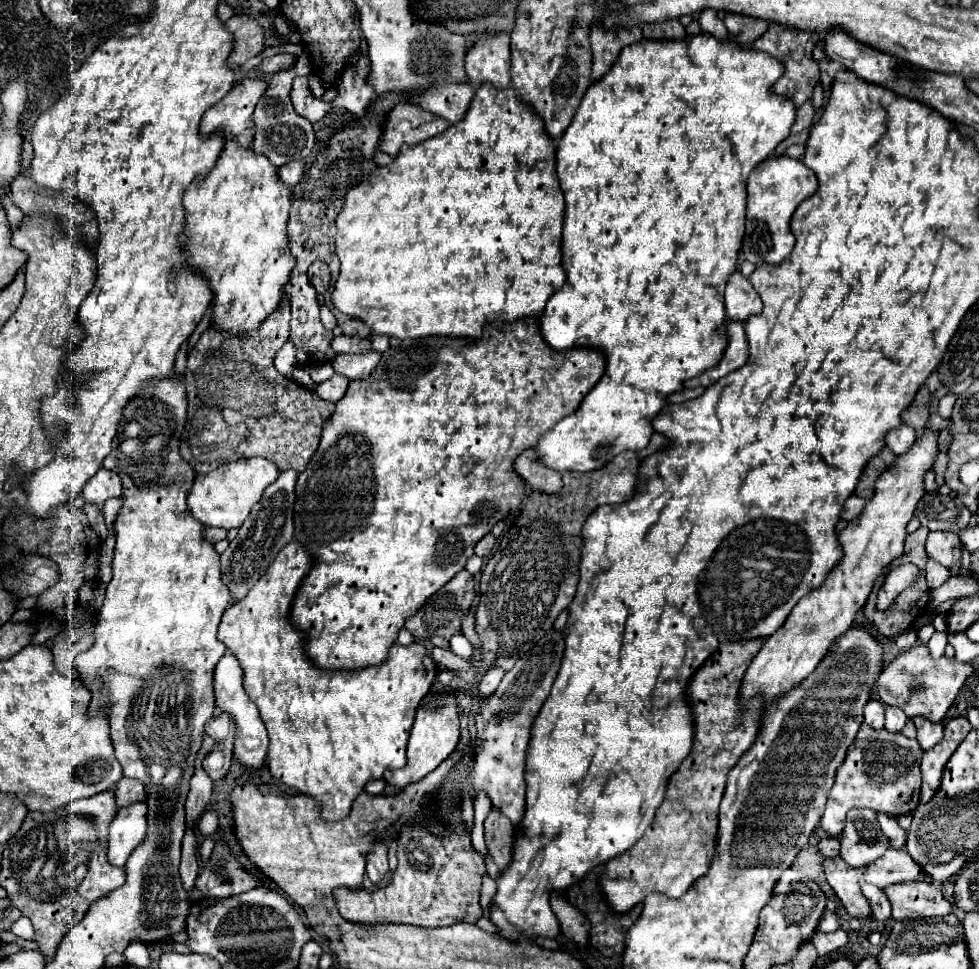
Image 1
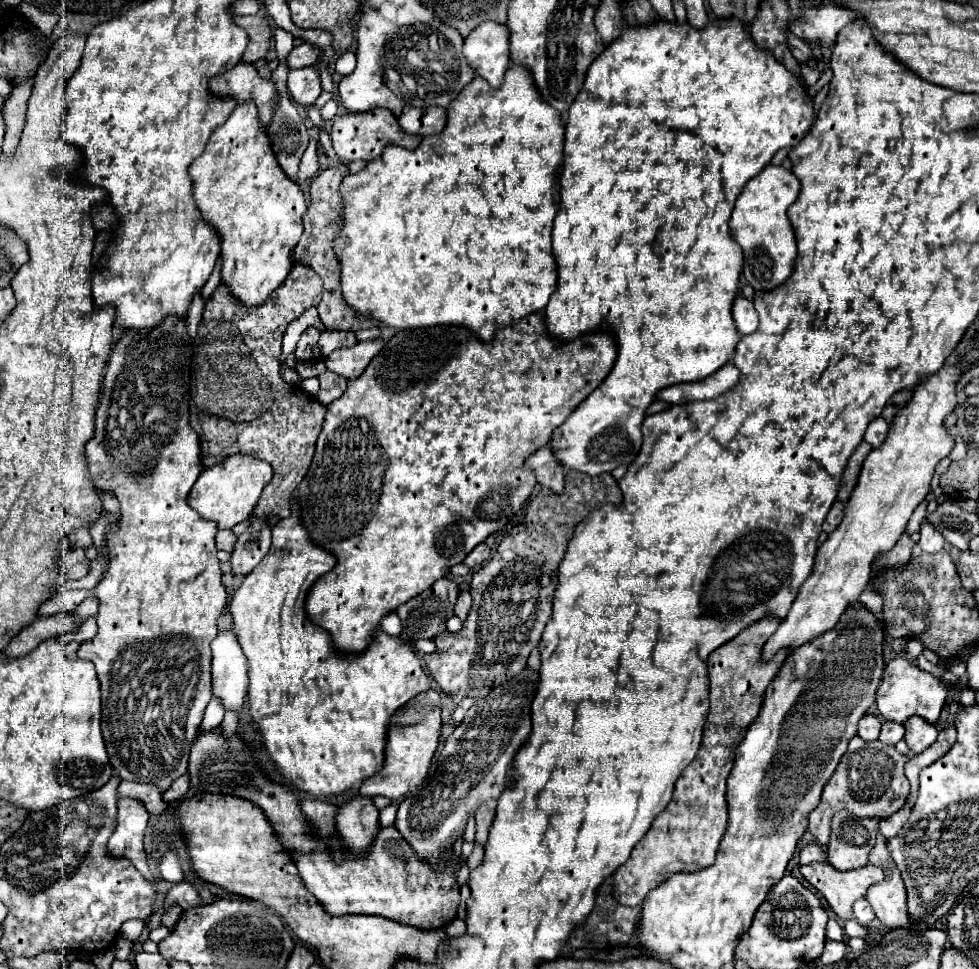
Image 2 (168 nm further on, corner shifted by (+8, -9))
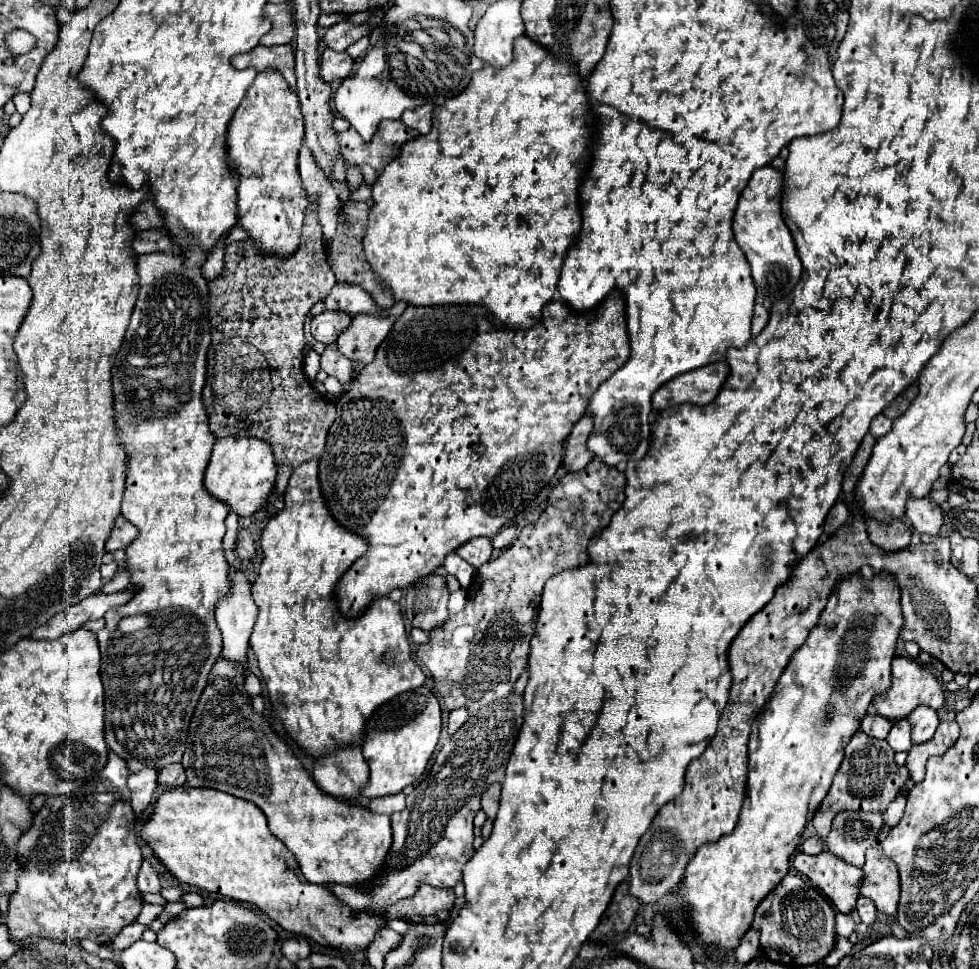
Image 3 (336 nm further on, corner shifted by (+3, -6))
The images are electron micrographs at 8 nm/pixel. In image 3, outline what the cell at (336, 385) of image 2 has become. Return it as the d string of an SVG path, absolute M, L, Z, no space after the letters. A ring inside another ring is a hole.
M337 343L327 345L325 351L321 353L321 369L327 375L337 377L345 385L345 391L349 389L349 383L351 383L351 361L345 355L339 353Z

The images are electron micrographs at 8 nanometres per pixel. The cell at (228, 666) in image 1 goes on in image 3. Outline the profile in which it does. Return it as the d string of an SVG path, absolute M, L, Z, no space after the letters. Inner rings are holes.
M243 571L229 575L229 595L219 599L215 619L223 635L223 657L239 665L247 661L249 637L257 619L257 605L251 597L251 581Z

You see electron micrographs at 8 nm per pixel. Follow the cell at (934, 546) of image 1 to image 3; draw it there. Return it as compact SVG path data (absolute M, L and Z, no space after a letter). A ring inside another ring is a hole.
M909 497L907 501L907 519L915 525L915 529L919 533L929 533L929 535L937 535L941 525L943 525L943 511L941 507L931 501L929 497Z

